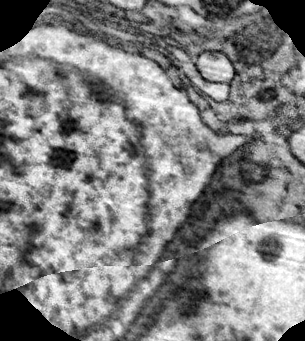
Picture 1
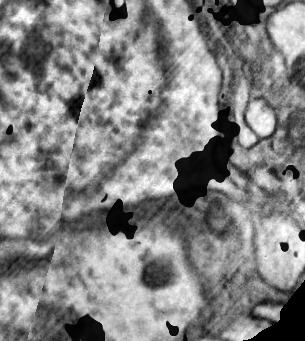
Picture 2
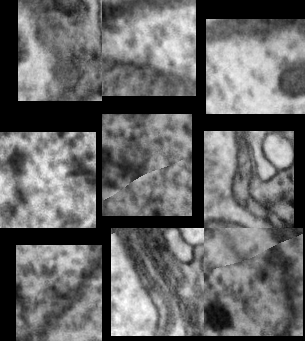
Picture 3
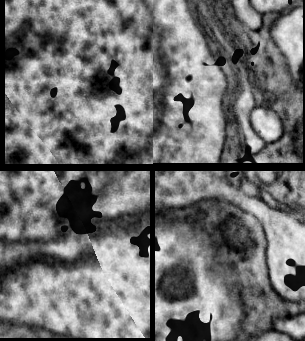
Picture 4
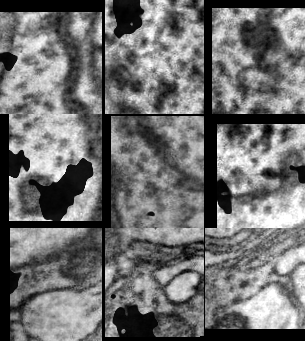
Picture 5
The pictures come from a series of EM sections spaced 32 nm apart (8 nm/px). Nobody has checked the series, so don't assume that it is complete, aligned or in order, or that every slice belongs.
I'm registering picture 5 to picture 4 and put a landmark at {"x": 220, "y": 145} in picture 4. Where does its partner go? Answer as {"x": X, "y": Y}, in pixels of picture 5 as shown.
{"x": 162, "y": 243}

